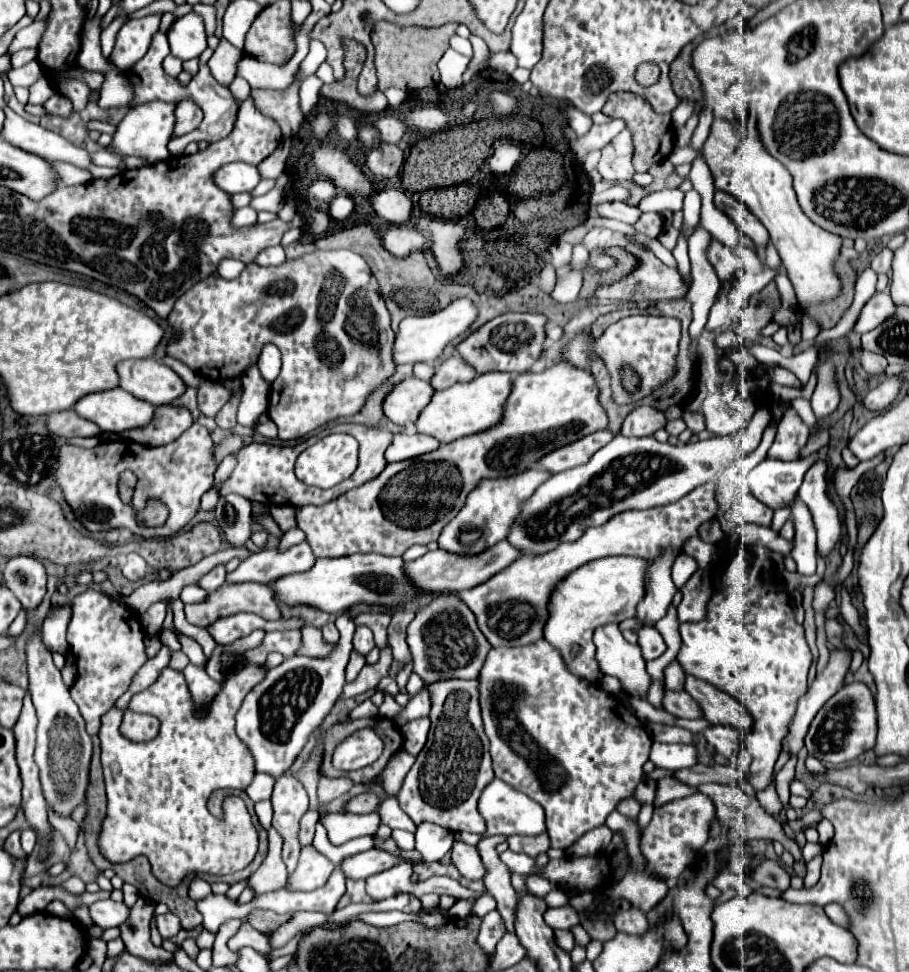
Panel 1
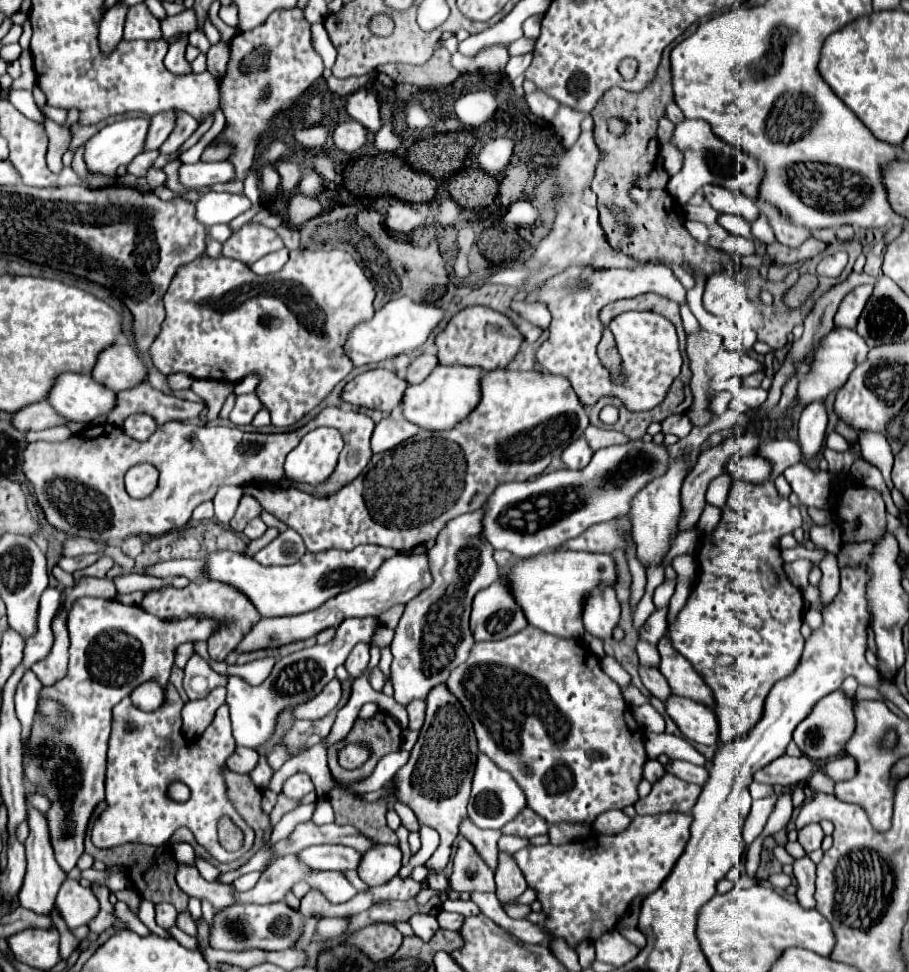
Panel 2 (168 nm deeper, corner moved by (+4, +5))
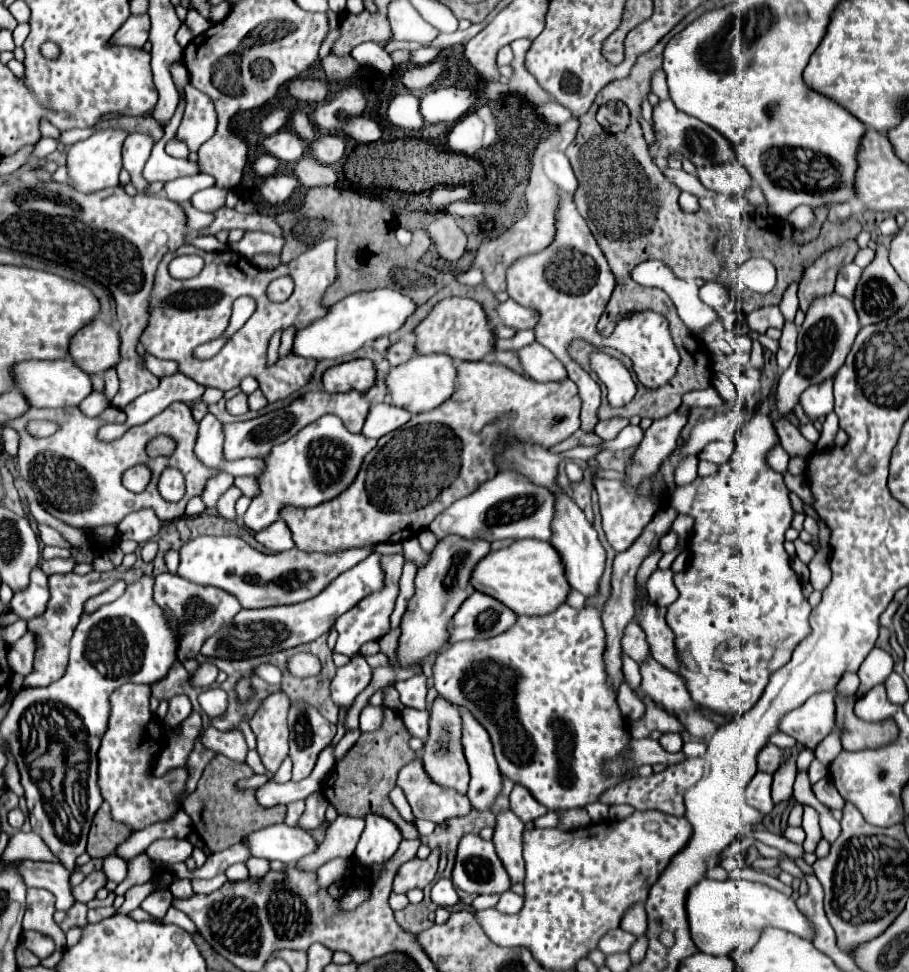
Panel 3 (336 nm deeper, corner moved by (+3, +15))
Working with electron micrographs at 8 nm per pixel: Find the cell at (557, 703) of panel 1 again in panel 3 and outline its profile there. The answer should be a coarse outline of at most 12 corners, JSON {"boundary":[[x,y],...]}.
{"boundary":[[601,610],[445,648],[435,690],[547,810],[625,778]]}

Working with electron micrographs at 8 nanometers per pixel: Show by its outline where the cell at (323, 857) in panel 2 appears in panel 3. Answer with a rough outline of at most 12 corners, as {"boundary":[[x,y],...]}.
{"boundary":[[273,824],[241,840],[253,858],[297,862],[317,850],[299,828]]}

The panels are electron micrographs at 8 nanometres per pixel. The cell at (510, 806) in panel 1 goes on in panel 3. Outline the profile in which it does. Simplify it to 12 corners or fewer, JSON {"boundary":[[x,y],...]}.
{"boundary":[[459,708],[463,754],[471,770],[467,798],[487,810],[501,772],[487,730]]}

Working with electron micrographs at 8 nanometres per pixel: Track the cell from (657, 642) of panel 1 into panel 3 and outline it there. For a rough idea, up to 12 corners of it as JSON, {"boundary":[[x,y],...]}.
{"boundary":[[655,570],[647,580],[653,604],[669,606],[677,598],[671,570]]}

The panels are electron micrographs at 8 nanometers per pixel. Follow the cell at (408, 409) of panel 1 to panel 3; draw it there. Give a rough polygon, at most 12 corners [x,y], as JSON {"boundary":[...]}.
{"boundary":[[371,360],[335,364],[321,376],[327,392],[367,392]]}

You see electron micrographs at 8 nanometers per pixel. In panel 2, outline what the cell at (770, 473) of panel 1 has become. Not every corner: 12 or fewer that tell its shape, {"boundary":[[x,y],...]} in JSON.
{"boundary":[[734,454],[726,464],[736,480],[762,484],[772,466],[760,454]]}

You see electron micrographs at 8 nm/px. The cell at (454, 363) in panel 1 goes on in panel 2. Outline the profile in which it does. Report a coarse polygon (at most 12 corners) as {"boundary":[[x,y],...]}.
{"boundary":[[434,352],[420,354],[412,360],[406,380],[424,382],[438,366]]}

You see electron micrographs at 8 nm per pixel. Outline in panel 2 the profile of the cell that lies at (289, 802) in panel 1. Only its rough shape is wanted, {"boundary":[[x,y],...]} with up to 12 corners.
{"boundary":[[294,774],[282,786],[282,794],[294,802],[312,790],[308,774]]}

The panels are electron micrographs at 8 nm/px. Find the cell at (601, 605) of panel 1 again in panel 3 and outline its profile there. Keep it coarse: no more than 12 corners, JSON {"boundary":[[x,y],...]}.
{"boundary":[[517,540],[475,564],[471,586],[517,616],[569,592],[549,542]]}

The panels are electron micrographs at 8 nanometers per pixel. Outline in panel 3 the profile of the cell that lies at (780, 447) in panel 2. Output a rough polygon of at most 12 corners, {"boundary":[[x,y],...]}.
{"boundary":[[761,394],[677,486],[677,674],[741,716],[811,632]]}

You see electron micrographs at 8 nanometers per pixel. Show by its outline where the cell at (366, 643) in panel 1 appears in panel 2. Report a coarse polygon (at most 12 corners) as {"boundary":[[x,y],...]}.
{"boundary":[[358,642],[346,660],[346,670],[358,678],[368,666],[370,644]]}

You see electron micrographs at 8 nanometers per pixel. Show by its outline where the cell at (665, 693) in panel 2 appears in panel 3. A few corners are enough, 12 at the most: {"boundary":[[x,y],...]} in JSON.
{"boundary":[[637,622],[623,630],[621,648],[635,662],[649,656],[645,632]]}

